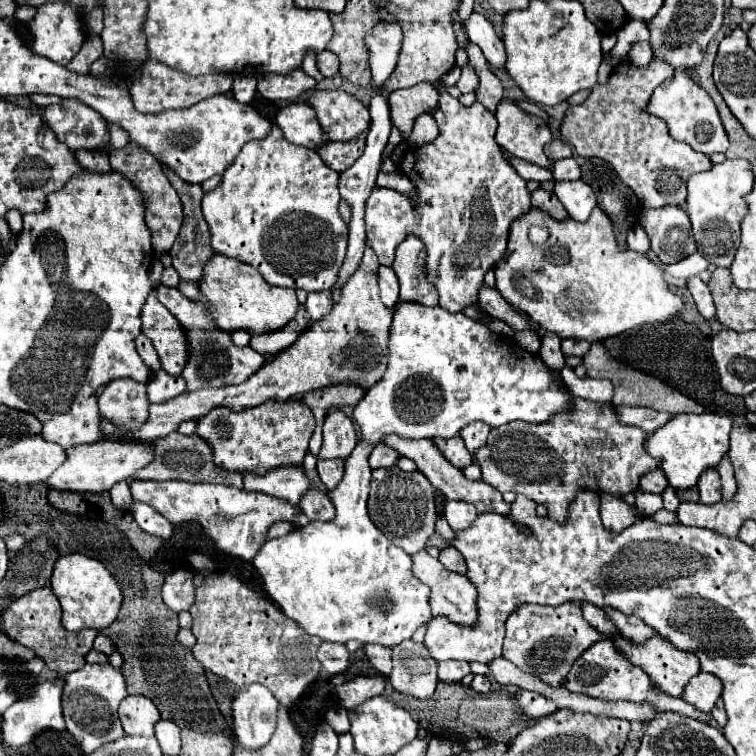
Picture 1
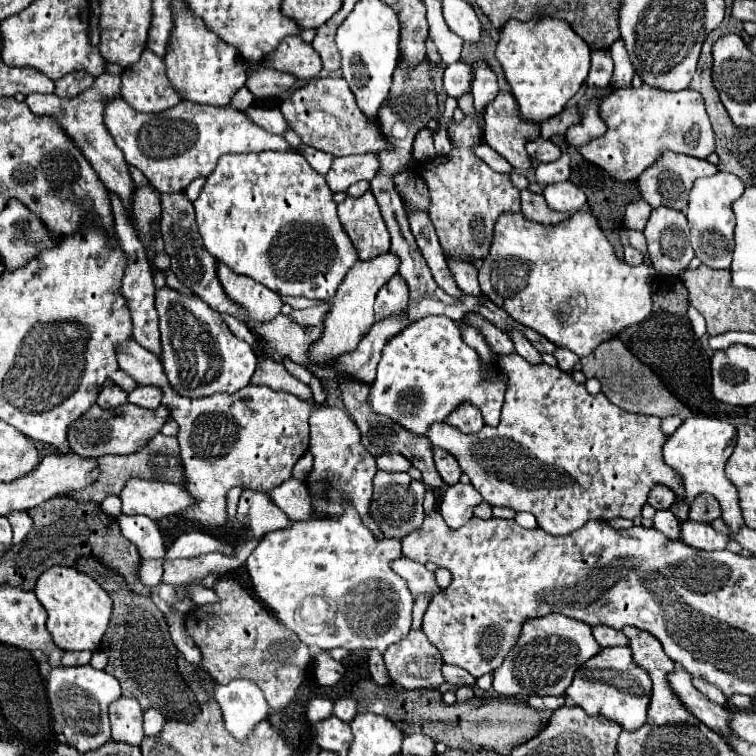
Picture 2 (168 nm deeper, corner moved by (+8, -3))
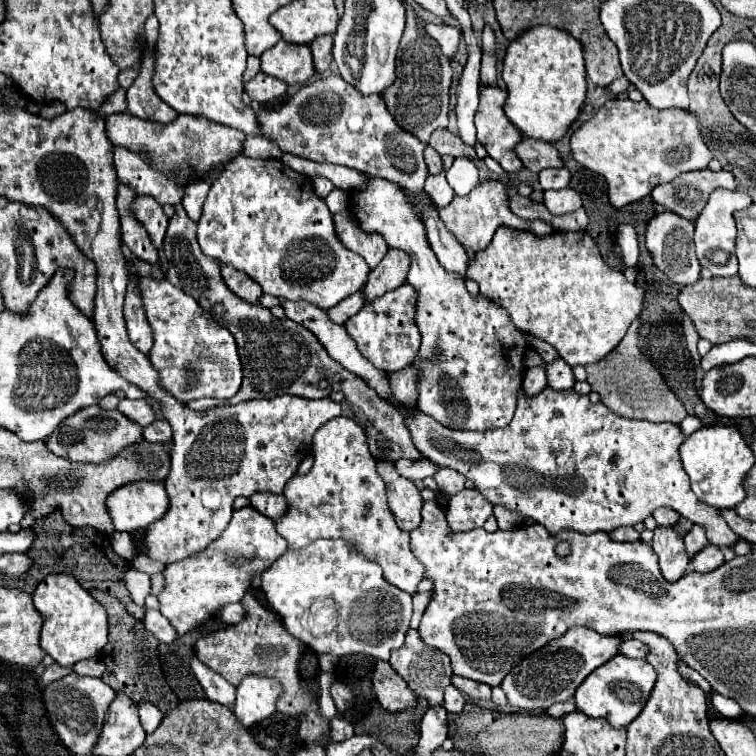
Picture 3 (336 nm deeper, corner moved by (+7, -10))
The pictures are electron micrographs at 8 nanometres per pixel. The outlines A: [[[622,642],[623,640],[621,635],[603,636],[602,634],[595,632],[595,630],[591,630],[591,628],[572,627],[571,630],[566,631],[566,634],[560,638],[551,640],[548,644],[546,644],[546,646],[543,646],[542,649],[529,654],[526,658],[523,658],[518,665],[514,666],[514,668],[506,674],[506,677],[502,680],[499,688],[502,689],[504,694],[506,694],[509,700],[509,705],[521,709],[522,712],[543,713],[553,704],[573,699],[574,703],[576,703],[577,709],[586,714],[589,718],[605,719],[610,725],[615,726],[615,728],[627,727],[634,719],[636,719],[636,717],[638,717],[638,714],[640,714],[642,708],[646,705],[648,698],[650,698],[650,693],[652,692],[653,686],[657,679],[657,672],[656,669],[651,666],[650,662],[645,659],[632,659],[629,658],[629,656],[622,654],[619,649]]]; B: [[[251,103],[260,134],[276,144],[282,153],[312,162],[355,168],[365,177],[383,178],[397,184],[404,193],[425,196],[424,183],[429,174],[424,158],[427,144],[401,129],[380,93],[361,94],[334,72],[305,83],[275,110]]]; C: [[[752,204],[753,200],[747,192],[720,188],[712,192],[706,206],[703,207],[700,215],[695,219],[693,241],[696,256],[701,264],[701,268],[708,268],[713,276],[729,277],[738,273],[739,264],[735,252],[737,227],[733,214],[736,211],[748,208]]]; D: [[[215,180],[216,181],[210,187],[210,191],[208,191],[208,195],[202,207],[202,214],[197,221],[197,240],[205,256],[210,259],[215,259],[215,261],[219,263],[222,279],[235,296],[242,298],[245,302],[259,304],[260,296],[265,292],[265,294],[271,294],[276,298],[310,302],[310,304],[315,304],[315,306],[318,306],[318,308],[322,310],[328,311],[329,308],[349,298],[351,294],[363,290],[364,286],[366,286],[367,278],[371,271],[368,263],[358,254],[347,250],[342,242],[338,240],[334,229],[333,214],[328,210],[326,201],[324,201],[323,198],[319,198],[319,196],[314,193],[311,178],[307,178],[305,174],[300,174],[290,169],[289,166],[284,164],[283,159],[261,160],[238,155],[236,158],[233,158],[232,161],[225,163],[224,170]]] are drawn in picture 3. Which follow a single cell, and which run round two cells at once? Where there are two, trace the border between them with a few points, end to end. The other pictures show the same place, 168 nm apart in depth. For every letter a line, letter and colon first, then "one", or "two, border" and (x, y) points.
A: two, border (621, 653), (614, 655), (594, 669), (576, 688), (573, 698)
B: one
C: one
D: two, border (219, 263), (227, 263), (246, 273), (263, 291)

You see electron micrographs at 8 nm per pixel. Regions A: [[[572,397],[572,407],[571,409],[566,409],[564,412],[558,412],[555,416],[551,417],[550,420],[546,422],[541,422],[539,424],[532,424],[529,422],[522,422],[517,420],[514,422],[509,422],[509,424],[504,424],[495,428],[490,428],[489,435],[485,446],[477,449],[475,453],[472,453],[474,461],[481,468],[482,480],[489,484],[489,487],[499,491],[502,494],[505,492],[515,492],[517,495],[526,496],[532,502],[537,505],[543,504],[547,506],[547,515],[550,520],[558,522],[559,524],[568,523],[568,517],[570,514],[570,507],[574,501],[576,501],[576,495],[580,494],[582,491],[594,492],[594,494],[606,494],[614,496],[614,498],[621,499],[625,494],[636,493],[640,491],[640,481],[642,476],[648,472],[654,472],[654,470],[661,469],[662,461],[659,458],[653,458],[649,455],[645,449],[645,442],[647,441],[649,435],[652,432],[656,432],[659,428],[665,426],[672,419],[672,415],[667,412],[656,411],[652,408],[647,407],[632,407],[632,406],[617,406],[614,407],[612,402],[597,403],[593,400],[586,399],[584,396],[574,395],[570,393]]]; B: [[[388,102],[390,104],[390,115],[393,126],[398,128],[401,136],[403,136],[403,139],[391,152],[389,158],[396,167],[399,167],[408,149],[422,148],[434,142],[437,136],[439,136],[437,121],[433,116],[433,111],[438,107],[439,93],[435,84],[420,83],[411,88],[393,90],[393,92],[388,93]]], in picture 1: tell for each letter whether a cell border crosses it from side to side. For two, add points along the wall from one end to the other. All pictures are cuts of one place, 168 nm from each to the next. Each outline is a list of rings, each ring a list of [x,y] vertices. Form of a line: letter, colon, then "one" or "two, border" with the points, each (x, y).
A: two, border (615, 407), (614, 410), (620, 421), (641, 427), (649, 434)
B: two, border (432, 112), (421, 113), (414, 120), (407, 141), (410, 147)

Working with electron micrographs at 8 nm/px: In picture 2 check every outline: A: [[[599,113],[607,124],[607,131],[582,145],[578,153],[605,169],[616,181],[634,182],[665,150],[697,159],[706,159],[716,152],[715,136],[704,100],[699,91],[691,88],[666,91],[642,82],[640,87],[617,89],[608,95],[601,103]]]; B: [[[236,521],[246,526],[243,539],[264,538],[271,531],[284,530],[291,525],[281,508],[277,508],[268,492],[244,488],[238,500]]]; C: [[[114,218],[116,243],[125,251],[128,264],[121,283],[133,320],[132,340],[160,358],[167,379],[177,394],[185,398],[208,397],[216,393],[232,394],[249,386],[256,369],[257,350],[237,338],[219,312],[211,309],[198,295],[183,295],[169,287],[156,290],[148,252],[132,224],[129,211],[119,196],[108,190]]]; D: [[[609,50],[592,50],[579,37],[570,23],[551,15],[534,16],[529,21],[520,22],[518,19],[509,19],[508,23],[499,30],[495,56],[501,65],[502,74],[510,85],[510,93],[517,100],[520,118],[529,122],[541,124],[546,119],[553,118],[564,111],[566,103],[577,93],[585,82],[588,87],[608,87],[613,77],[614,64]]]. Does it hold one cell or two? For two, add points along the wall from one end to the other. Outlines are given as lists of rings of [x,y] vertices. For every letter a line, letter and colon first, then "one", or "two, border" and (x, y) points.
A: one
B: one
C: two, border (156, 290), (154, 293), (154, 307), (159, 321), (160, 358)
D: two, border (591, 49), (589, 52), (590, 67), (585, 81)

